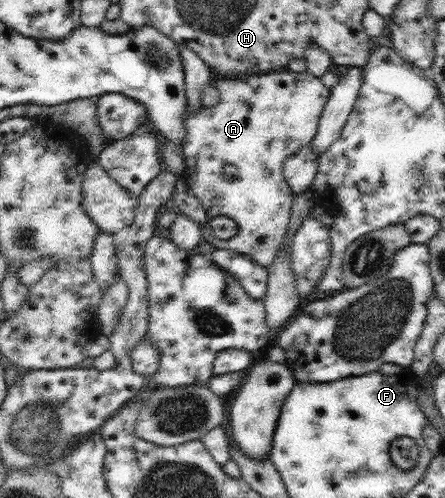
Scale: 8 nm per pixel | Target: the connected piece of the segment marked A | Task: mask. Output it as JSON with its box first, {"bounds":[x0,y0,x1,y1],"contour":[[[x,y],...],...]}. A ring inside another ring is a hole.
{"bounds":[181,69,330,268],"contour":[[[289,69],[266,71],[244,78],[215,77],[219,89],[219,103],[215,107],[201,107],[197,113],[185,103],[186,141],[181,144],[185,157],[185,172],[189,188],[204,208],[208,219],[217,215],[231,217],[237,224],[238,232],[227,240],[220,240],[213,234],[209,222],[203,225],[203,237],[213,247],[242,254],[254,263],[267,268],[283,243],[290,224],[294,191],[283,177],[283,163],[290,153],[309,145],[318,131],[321,112],[330,96],[330,88],[323,85],[320,77],[308,70],[298,73]]]}

